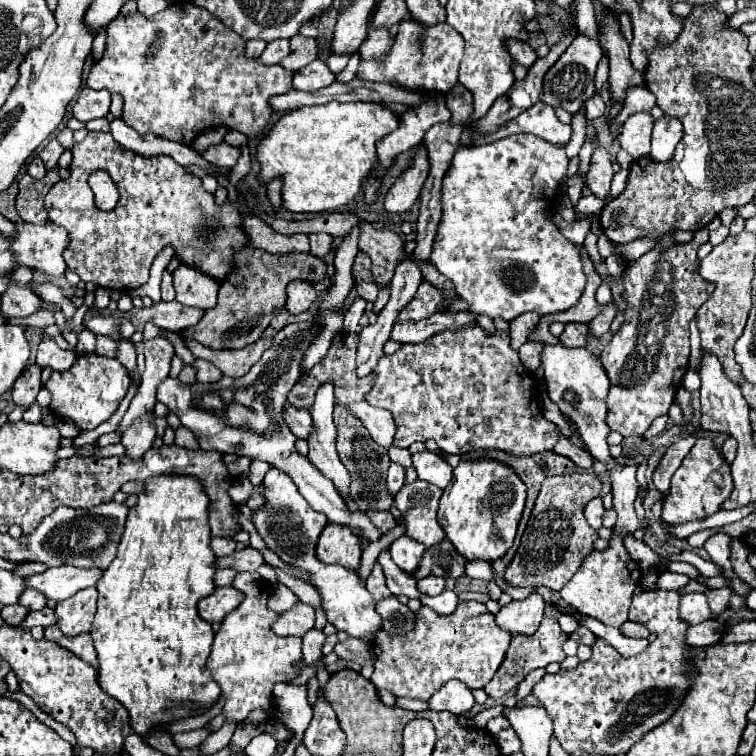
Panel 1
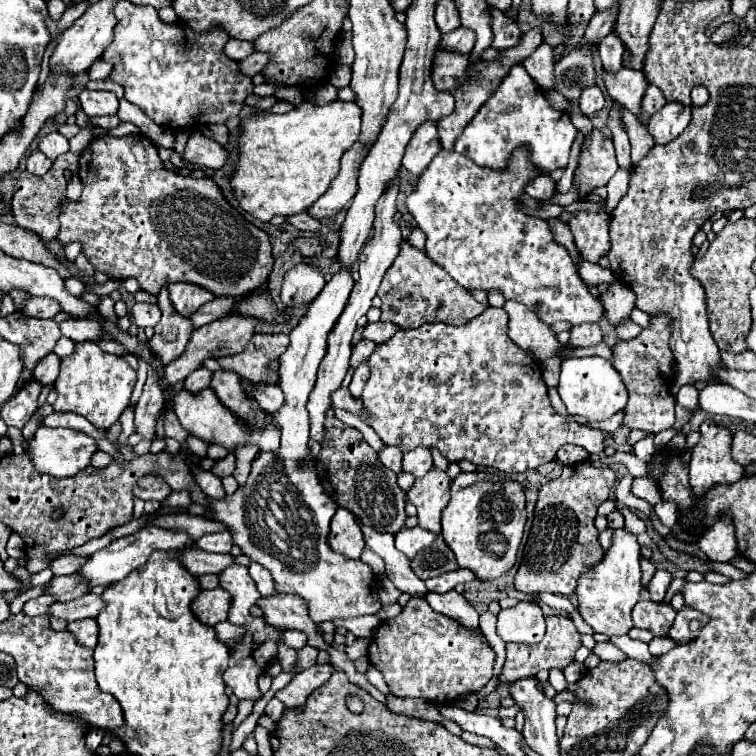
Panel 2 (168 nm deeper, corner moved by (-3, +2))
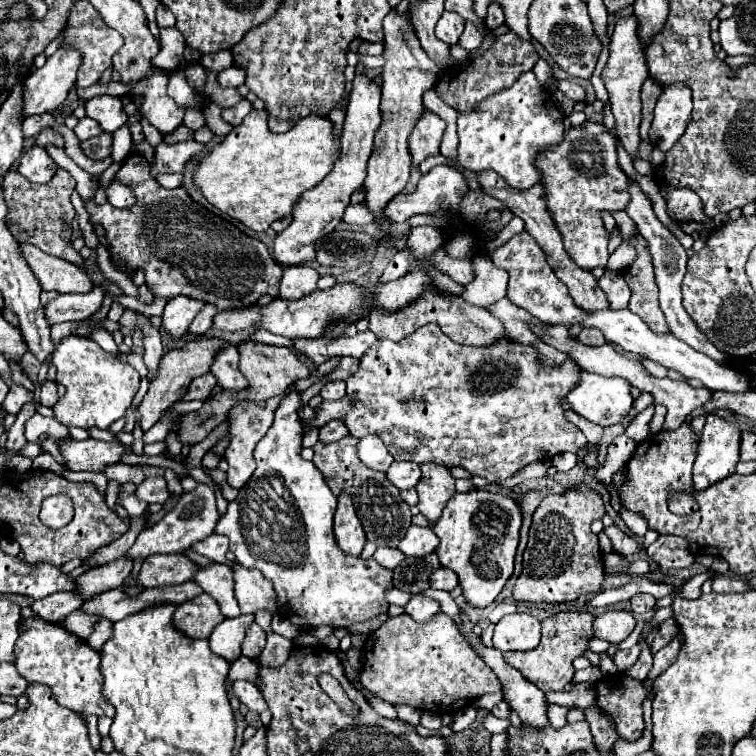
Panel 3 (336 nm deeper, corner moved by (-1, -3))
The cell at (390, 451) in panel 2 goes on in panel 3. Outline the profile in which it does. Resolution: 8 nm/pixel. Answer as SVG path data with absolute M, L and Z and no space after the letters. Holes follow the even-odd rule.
M367 435L359 439L357 455L369 469L375 469L375 471L387 471L389 465L393 463L391 453L375 435Z

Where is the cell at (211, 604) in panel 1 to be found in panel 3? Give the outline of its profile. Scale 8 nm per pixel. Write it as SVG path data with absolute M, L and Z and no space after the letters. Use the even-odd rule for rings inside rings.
M201 593L187 603L177 605L173 613L173 627L187 637L209 639L211 631L223 621L223 613L219 605L211 599L211 595Z

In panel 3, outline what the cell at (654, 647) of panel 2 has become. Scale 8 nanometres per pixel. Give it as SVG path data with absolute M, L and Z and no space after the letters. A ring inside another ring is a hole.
M667 619L659 625L659 631L655 635L655 641L653 641L653 653L657 653L663 645L671 643L671 639L677 635L677 623L675 619Z

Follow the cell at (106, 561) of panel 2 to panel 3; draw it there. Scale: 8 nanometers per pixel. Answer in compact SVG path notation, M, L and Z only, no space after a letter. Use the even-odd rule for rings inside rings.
M197 483L193 491L187 491L179 497L177 505L155 525L149 529L143 529L135 541L135 545L129 549L127 557L137 559L137 557L149 557L153 553L181 553L189 549L195 541L205 539L207 535L213 533L215 525L219 519L217 511L217 499L215 499L215 489L205 483Z

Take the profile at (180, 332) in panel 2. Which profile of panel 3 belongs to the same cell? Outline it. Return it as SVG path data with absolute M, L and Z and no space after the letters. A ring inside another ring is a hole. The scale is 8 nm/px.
M205 303L205 307L197 313L197 317L195 317L193 325L189 327L189 333L203 335L205 331L209 331L209 329L211 329L211 325L213 325L213 315L217 315L217 307L213 307L213 305Z

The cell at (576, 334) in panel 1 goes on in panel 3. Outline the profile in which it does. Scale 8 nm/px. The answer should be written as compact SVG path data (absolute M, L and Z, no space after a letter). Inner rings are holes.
M585 327L585 329L577 335L577 339L579 339L581 343L585 343L585 345L605 345L605 343L607 343L605 337L601 335L601 331L597 331L597 329L593 329L593 327Z

